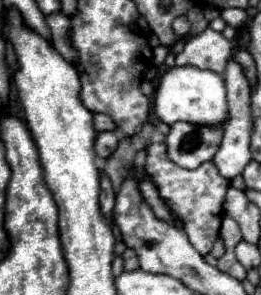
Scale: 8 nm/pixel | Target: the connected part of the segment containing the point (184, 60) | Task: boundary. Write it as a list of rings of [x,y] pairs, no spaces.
[[[206,27],[202,33],[192,37],[184,49],[176,55],[176,65],[192,65],[198,69],[210,69],[224,73],[226,63],[230,61],[234,43],[228,41],[222,33]]]

